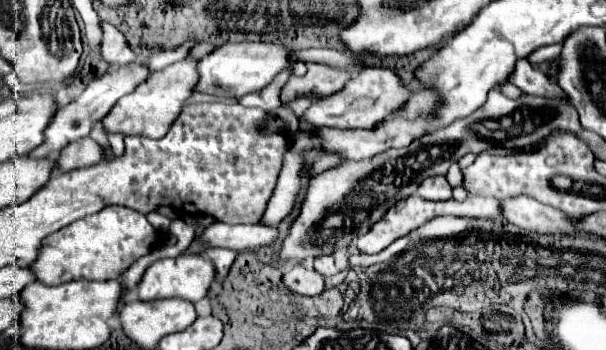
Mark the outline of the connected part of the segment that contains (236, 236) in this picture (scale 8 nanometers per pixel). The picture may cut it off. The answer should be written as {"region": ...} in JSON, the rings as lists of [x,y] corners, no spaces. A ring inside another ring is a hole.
{"region":[[[213,224],[205,228],[201,236],[195,236],[189,244],[189,254],[201,254],[207,248],[233,248],[243,250],[249,246],[265,246],[277,238],[277,228],[261,226],[261,224]]]}

